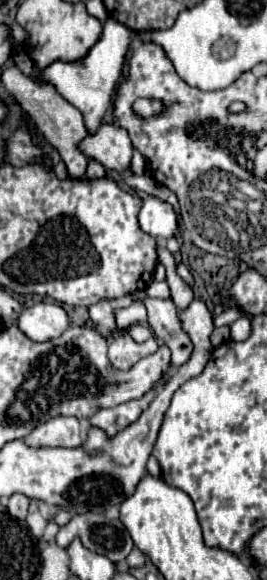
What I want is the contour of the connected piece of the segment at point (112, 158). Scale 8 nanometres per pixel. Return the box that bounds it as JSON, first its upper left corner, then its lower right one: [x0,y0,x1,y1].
[78,123,134,173]

